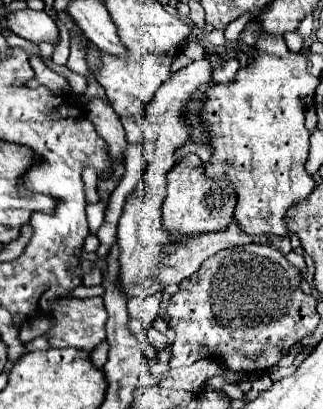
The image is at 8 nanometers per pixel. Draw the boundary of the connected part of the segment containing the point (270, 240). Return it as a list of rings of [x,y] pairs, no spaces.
[[[206,57],[200,61],[192,61],[188,67],[176,71],[170,77],[170,81],[166,81],[166,85],[162,85],[162,89],[158,89],[156,97],[152,97],[152,101],[146,105],[146,111],[144,111],[146,115],[144,115],[144,123],[142,123],[142,133],[144,133],[142,155],[146,159],[146,171],[142,173],[142,179],[136,185],[136,189],[126,199],[124,213],[118,221],[118,235],[116,235],[120,251],[122,251],[120,253],[122,287],[132,297],[136,297],[136,295],[150,297],[158,291],[165,291],[173,296],[179,290],[179,286],[166,287],[166,285],[180,283],[182,279],[190,277],[192,273],[198,271],[202,261],[206,261],[208,257],[216,255],[222,249],[240,247],[246,243],[248,245],[262,243],[262,245],[270,245],[270,247],[282,251],[282,255],[288,255],[292,251],[288,237],[246,237],[246,233],[242,233],[242,229],[238,229],[236,221],[232,221],[232,225],[226,231],[200,233],[198,237],[182,237],[180,241],[170,241],[170,235],[162,227],[162,201],[166,195],[166,173],[176,163],[174,153],[192,139],[192,125],[188,121],[186,105],[190,103],[194,91],[204,89],[210,83],[214,83],[212,69],[214,69],[214,65]]]

